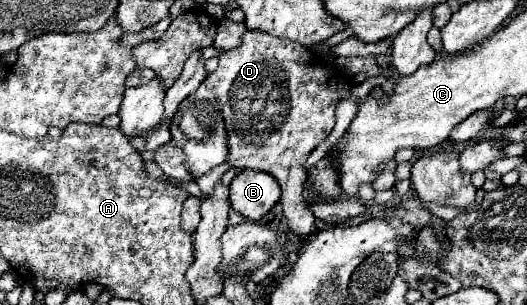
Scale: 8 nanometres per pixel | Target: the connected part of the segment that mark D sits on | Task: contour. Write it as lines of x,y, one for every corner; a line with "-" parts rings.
249,30
243,34
241,44
233,50
219,54
219,68
209,74
207,86
215,90
217,100
221,104
223,122
229,132
229,160
237,168
263,170
279,180
281,186
281,208
289,222
289,228
301,238
307,240
315,232
315,216
309,212
305,204
305,180
307,170
303,162
307,154
317,148
335,126
335,106
339,100
349,98
353,94
353,84
349,76
337,70
333,64
319,60
317,54
295,44
291,40
281,40
271,34

